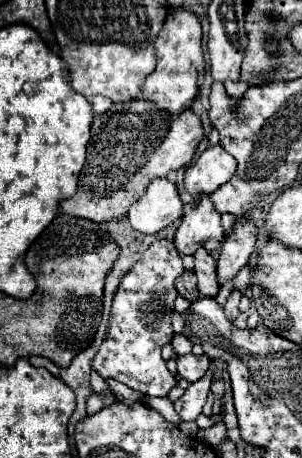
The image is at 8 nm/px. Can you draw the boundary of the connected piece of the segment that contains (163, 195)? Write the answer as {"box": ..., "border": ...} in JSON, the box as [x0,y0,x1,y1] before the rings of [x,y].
{"box":[129,179,183,233],"border":[[[153,179],[145,195],[129,207],[129,221],[141,233],[157,233],[183,215],[177,185],[171,179]]]}

